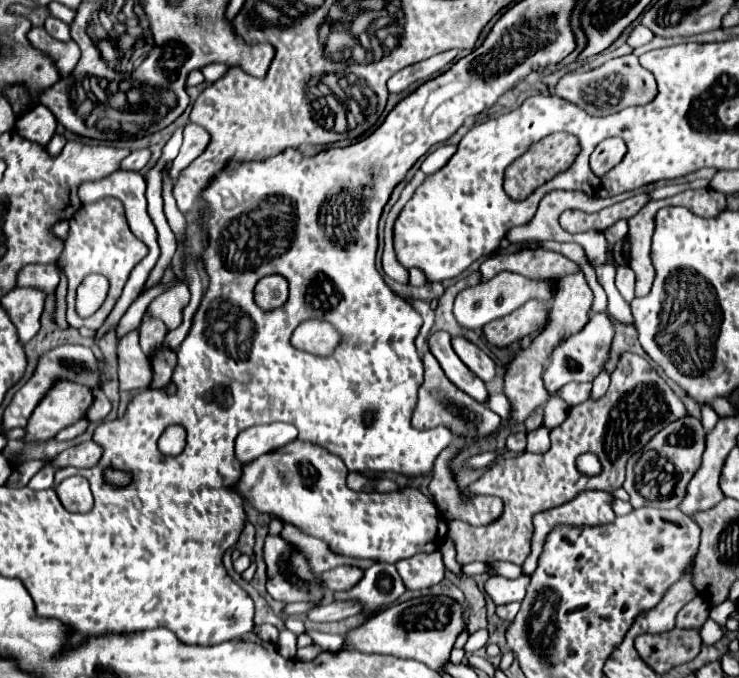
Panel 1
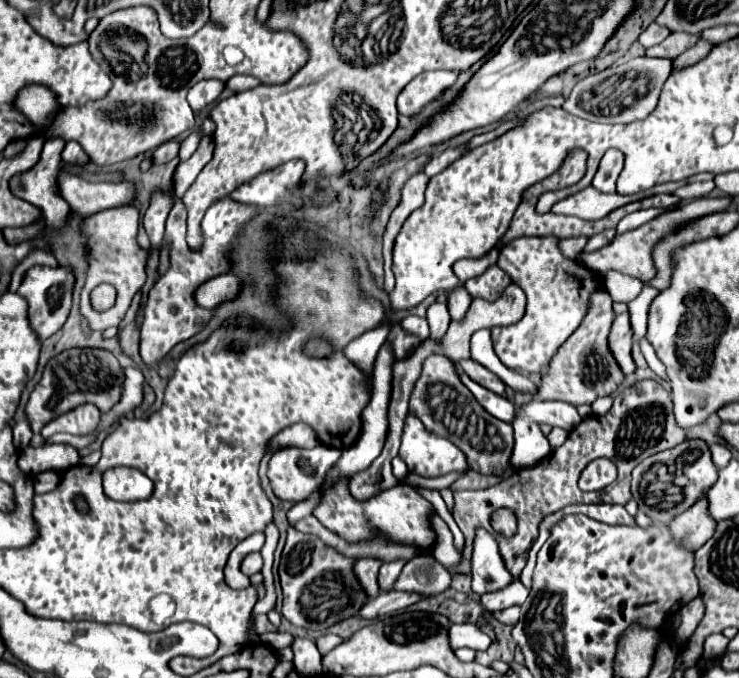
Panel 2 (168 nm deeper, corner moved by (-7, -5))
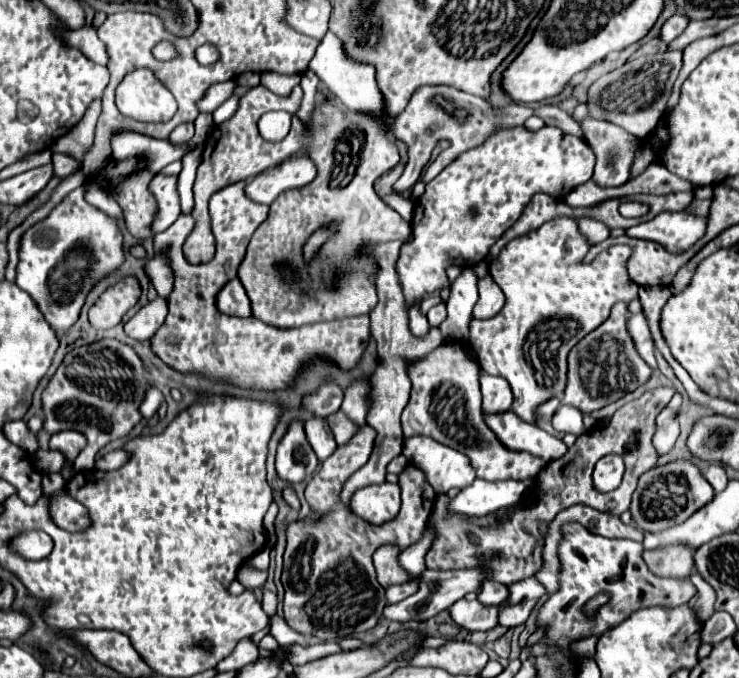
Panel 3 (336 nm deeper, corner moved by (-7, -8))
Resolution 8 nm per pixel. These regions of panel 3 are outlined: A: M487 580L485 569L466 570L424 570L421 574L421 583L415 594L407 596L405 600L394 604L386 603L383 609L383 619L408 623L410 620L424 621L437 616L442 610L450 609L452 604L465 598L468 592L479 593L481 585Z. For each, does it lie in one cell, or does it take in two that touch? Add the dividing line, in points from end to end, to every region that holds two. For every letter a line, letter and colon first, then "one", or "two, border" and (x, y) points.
A: one

